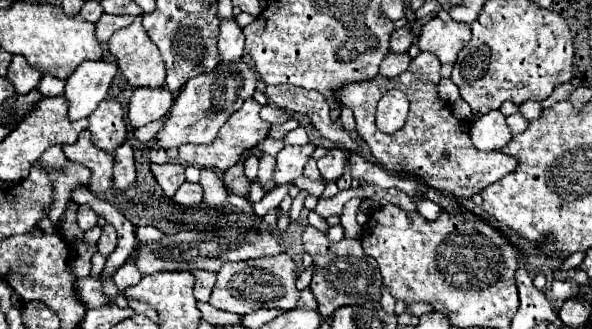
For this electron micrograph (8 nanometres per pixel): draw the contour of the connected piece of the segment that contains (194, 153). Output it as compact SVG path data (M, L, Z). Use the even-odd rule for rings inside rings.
M246 99L244 105L236 113L232 113L232 117L224 123L224 127L218 131L218 137L210 145L182 145L182 147L178 147L180 161L184 161L188 165L200 165L200 167L226 171L228 167L232 167L238 161L238 157L246 149L250 149L256 143L266 139L266 135L270 131L270 123L262 121L258 113L260 113L260 105L254 99Z

